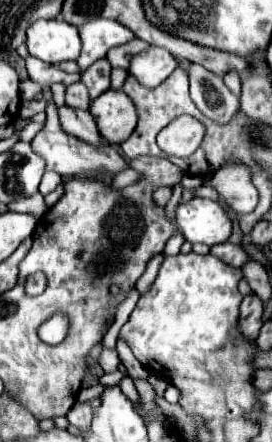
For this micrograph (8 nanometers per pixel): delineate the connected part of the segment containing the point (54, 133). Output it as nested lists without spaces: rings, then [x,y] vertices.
[[[45,86],[42,89],[43,99],[48,100],[48,120],[44,124],[44,128],[34,136],[32,140],[32,148],[36,150],[36,154],[40,154],[40,158],[44,158],[46,162],[46,170],[54,170],[62,176],[76,176],[76,174],[88,174],[88,172],[118,172],[128,168],[128,164],[124,162],[124,158],[110,146],[104,144],[100,148],[94,148],[70,134],[66,134],[58,122],[58,110],[54,106],[53,94],[50,87]]]

